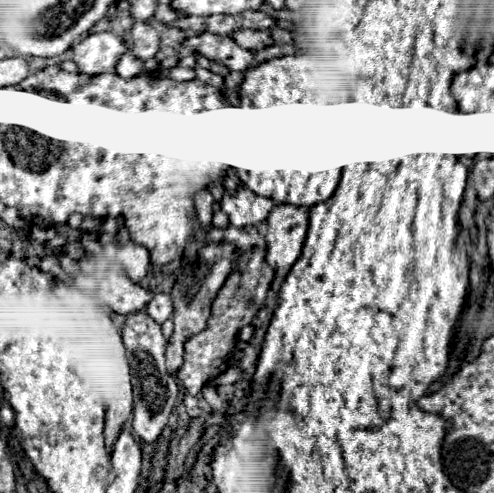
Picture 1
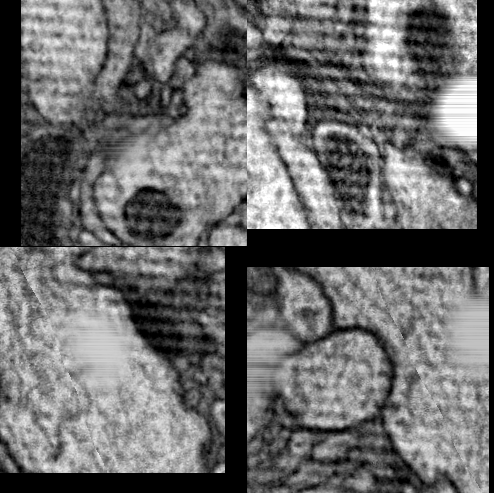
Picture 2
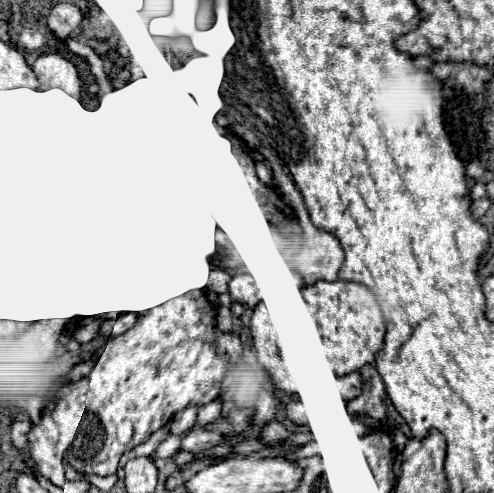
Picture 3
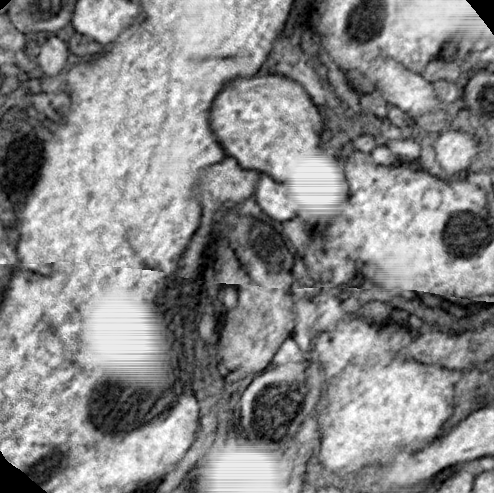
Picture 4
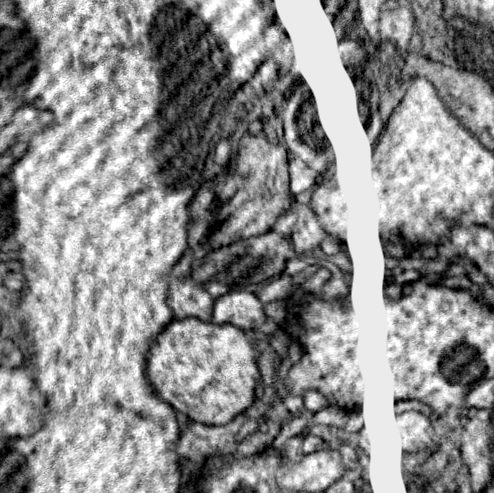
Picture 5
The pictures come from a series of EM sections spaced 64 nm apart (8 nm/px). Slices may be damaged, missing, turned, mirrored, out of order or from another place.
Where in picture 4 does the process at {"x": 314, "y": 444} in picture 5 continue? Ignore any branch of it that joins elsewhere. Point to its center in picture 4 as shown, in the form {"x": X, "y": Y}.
{"x": 397, "y": 117}

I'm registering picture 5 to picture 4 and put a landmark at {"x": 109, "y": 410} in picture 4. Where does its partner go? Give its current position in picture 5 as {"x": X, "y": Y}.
{"x": 173, "y": 24}

